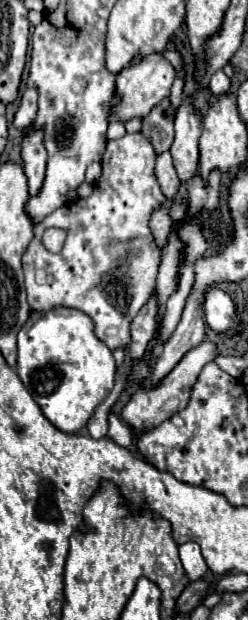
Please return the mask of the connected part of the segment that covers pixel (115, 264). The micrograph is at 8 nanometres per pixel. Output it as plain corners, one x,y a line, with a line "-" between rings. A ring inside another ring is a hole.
126,133
120,139
108,141
102,157
102,177
94,185
92,195
74,199
36,225
34,239
22,257
30,309
50,311
54,307
68,307
86,313
94,321
96,337
112,351
124,349
130,343
128,325
156,285
160,249
152,241
148,217
166,197
154,177
154,161
156,153
140,133
-
48,227
66,231
60,253
46,251
40,241

